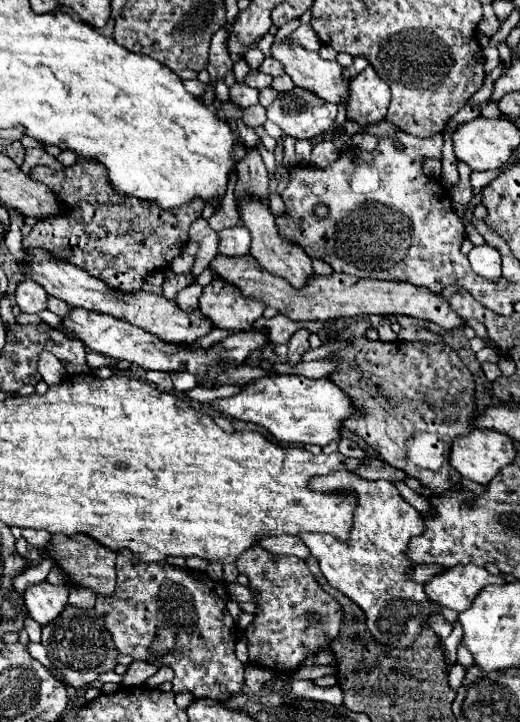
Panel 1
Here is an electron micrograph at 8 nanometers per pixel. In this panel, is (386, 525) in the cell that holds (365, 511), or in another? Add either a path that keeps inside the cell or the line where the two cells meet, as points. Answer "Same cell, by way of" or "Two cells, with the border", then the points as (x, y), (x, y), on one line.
Same cell, by way of (367, 521), (380, 518)

